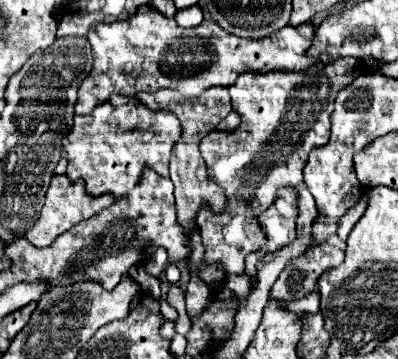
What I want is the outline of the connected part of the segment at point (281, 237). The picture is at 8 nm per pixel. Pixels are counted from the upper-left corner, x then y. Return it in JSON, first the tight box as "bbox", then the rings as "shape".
{"bbox":[246,190,298,276],"shape":[[[296,190],[282,192],[282,196],[278,196],[278,200],[274,200],[272,206],[260,214],[258,220],[260,220],[262,230],[266,232],[268,240],[266,240],[262,252],[250,254],[246,258],[246,274],[250,274],[250,276],[256,274],[256,260],[260,256],[264,256],[266,252],[274,252],[278,248],[294,242],[294,236],[296,236],[296,216],[298,216],[296,196],[298,196]]]}

